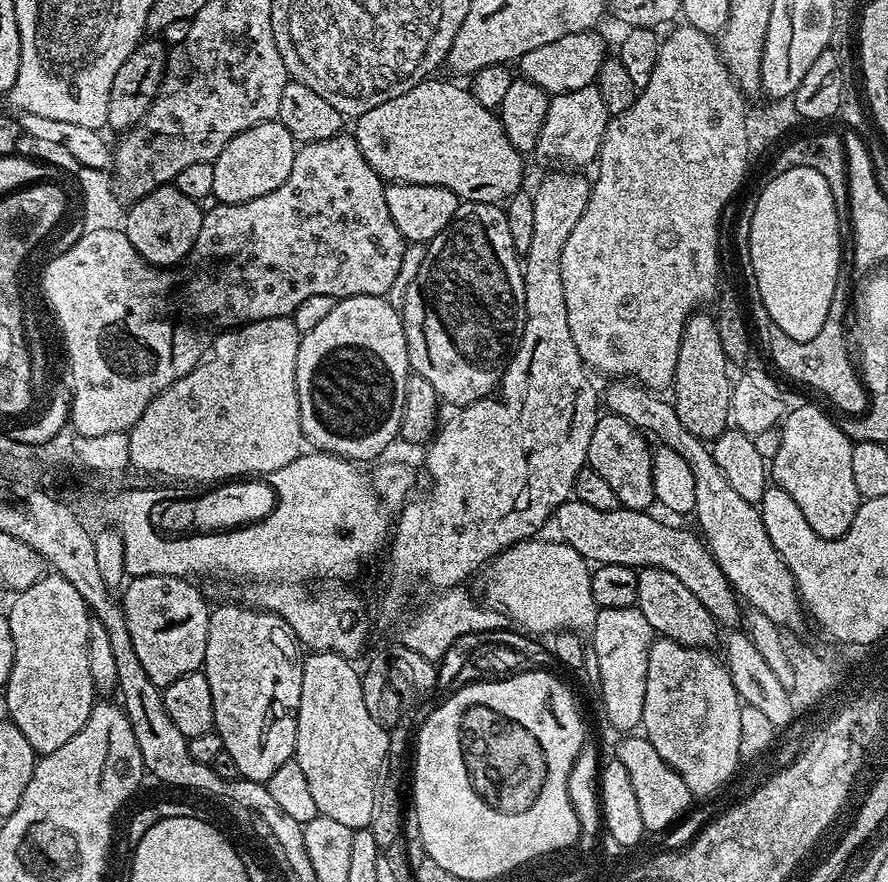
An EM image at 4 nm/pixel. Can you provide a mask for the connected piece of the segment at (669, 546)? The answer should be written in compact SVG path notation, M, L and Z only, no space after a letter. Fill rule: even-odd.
M571 498L556 509L554 524L556 522L556 528L560 531L559 539L578 550L578 554L582 554L593 565L617 564L637 570L666 570L674 574L674 578L678 578L678 582L682 582L682 586L686 586L686 590L690 590L690 594L694 594L694 598L698 598L698 602L702 602L706 610L710 610L721 629L739 629L742 624L742 600L722 574L708 545L695 531L687 532L684 528L663 524L648 515L652 514L621 507L614 510L594 510L594 506L586 506L586 502Z

